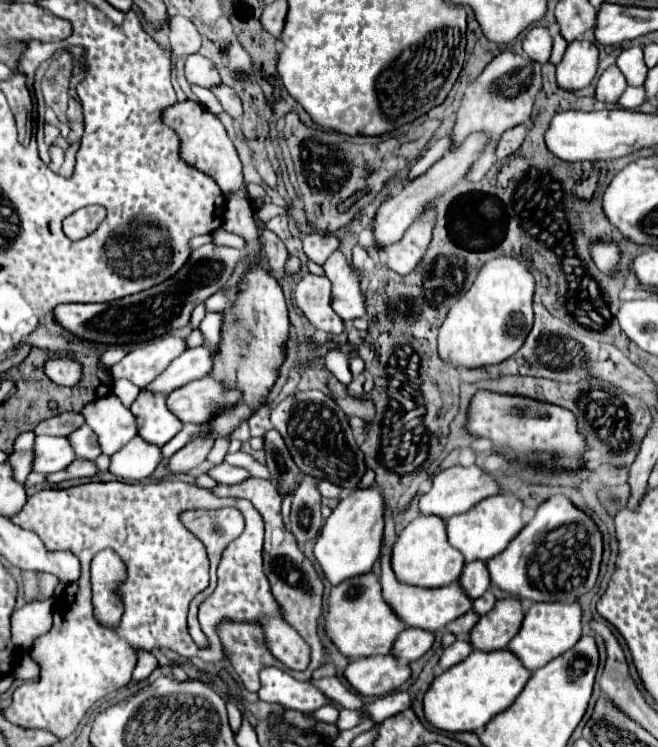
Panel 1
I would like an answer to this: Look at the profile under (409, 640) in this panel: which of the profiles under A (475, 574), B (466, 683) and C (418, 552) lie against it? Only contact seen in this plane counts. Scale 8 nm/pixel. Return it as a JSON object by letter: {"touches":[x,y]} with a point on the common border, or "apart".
{"A":"apart","B":"apart","C":"apart"}

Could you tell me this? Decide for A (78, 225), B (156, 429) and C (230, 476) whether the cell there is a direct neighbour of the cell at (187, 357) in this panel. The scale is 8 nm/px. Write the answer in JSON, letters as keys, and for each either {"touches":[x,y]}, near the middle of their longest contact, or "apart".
{"A":"apart","B":{"touches":[154,392]},"C":"apart"}

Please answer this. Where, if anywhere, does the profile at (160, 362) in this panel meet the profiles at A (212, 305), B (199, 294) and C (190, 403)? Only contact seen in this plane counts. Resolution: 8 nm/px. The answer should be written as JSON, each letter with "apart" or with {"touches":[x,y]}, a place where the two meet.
{"A":"apart","B":{"touches":[153,338]},"C":"apart"}

